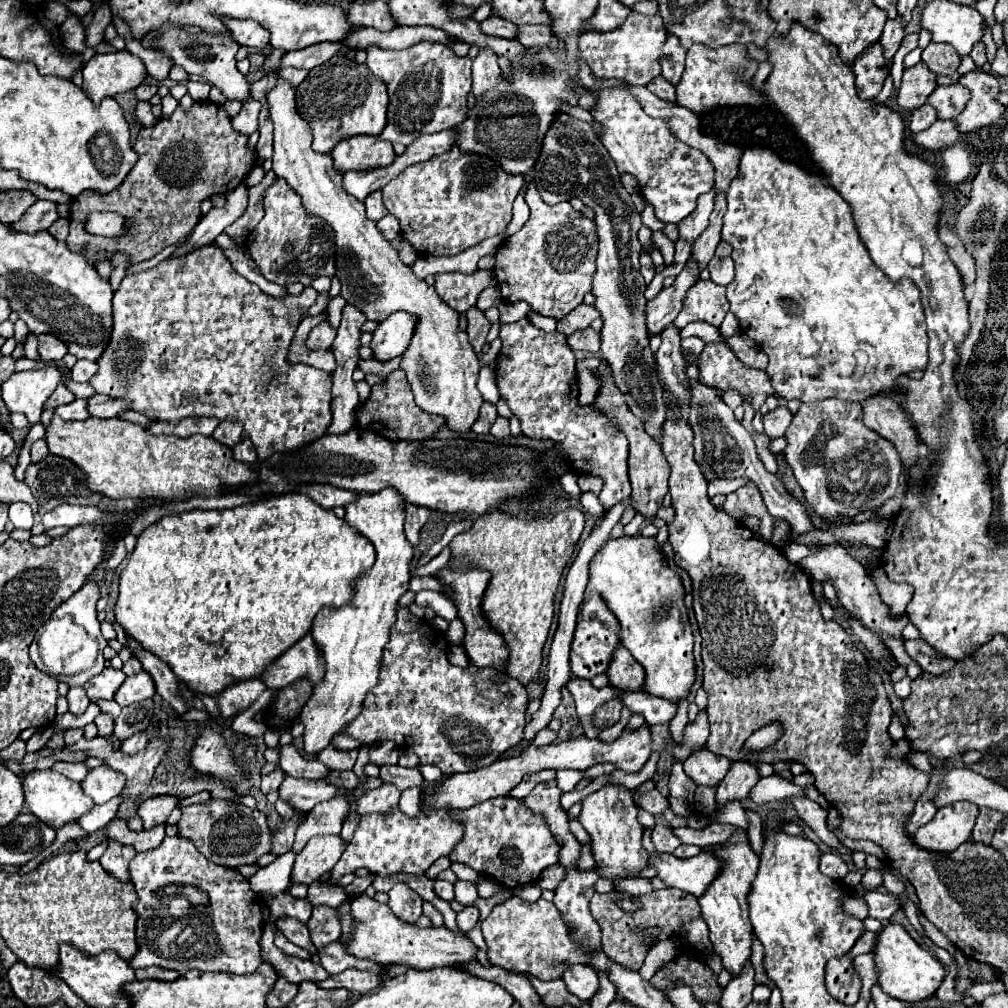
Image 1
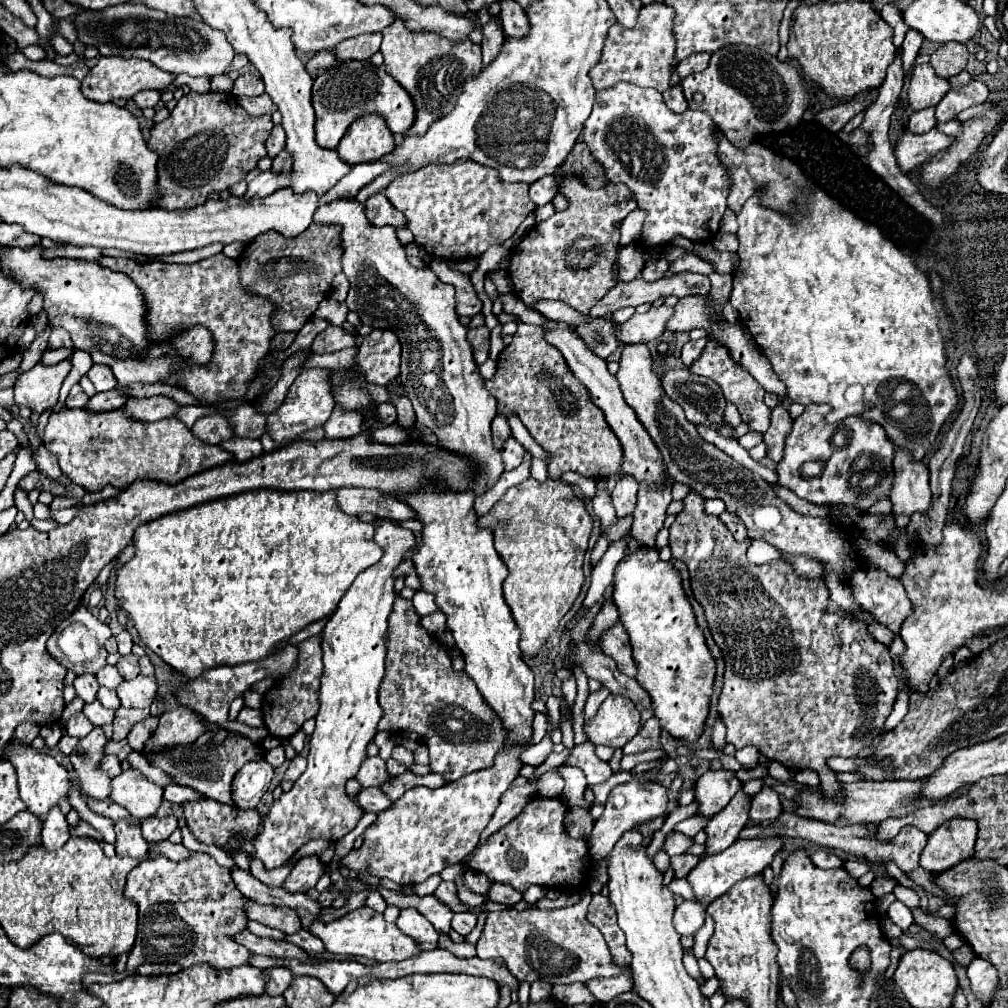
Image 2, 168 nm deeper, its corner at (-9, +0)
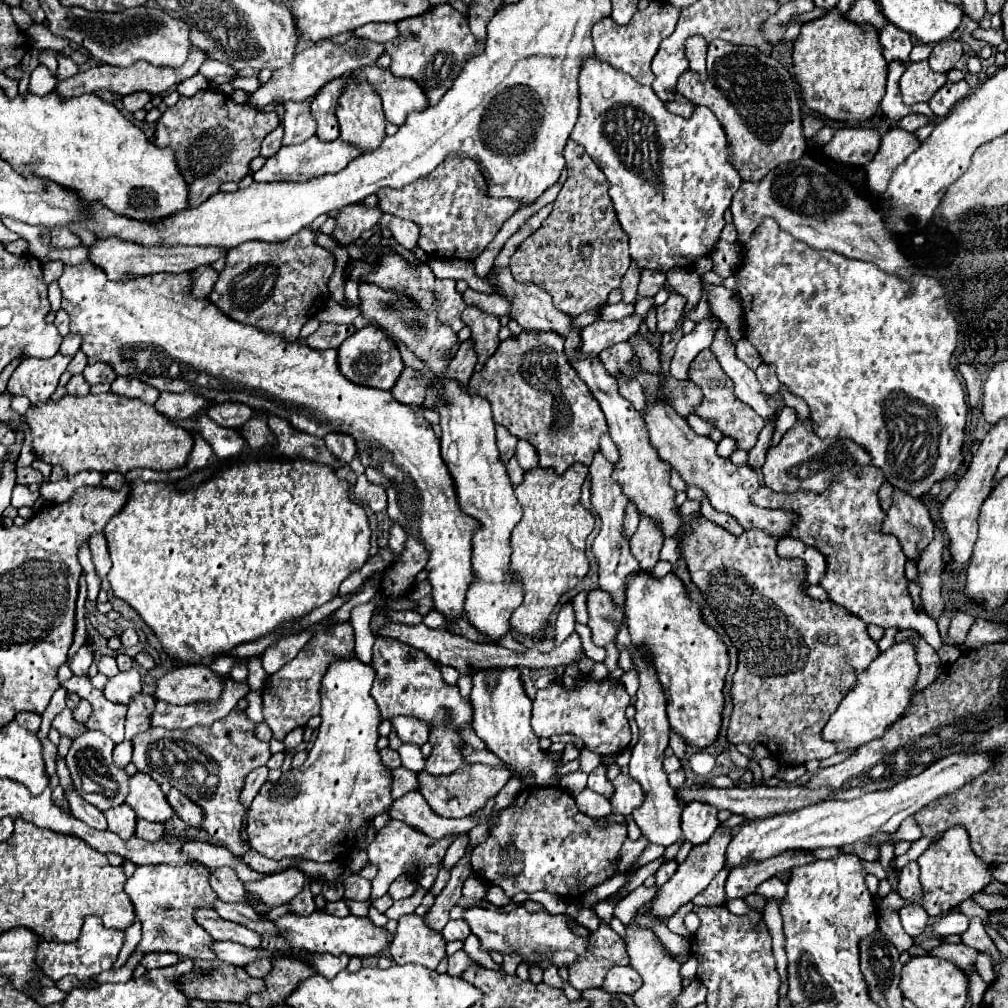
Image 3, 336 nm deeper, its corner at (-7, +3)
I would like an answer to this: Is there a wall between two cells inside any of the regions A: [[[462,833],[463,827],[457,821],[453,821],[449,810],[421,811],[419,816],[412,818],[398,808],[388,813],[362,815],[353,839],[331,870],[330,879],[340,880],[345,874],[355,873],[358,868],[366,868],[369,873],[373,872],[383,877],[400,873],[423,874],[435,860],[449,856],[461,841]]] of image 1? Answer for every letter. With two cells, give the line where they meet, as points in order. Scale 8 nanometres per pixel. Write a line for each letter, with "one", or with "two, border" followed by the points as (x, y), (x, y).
A: one

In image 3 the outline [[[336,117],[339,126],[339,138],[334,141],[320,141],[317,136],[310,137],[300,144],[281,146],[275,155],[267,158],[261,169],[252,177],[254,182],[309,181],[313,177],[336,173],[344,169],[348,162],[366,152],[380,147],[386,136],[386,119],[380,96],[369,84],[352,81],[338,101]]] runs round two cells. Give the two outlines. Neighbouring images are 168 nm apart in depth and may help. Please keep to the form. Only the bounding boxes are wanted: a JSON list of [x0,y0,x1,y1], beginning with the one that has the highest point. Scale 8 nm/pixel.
[[336,81,386,154],[251,136,361,183]]

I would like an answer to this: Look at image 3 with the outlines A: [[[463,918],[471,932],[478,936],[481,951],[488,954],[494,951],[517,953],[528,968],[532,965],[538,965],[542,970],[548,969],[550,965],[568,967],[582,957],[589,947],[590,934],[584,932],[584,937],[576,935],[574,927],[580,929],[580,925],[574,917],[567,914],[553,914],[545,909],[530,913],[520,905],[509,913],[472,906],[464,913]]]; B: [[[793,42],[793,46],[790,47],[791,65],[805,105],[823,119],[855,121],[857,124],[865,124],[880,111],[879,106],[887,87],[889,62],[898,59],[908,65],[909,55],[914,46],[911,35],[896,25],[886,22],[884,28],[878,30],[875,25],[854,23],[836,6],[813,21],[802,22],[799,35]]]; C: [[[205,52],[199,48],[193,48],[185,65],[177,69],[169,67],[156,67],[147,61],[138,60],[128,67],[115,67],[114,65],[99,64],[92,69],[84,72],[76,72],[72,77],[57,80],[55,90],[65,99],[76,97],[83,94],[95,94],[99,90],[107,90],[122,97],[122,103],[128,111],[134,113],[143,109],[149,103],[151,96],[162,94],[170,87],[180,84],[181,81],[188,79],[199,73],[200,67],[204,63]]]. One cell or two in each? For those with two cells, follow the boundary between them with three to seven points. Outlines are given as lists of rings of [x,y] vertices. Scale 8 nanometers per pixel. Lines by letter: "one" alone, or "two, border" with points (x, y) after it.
A: one
B: two, border (879, 30), (879, 43), (882, 47), (883, 57), (888, 62)
C: two, border (151, 95), (144, 90), (138, 90), (125, 94), (122, 97)

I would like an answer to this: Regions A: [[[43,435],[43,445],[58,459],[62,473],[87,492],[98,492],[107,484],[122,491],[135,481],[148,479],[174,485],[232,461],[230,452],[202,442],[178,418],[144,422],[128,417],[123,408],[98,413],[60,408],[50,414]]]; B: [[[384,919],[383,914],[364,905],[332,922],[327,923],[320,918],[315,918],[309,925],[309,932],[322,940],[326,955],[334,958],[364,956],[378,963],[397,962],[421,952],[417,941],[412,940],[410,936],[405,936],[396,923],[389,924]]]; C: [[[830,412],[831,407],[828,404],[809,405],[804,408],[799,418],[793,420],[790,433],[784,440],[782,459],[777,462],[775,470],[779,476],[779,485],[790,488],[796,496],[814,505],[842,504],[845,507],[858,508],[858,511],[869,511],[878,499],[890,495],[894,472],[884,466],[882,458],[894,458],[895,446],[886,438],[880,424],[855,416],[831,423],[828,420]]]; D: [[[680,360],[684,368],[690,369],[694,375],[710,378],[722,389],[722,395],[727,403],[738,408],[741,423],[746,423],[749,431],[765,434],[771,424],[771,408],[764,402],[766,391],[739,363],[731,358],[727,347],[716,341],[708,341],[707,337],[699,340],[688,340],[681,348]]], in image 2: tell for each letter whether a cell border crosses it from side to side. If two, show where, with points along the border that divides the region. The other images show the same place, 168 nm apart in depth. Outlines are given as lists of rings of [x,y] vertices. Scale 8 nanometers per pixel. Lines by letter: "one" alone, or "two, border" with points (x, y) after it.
A: one
B: one
C: one
D: two, border (709, 341), (699, 355), (689, 368)

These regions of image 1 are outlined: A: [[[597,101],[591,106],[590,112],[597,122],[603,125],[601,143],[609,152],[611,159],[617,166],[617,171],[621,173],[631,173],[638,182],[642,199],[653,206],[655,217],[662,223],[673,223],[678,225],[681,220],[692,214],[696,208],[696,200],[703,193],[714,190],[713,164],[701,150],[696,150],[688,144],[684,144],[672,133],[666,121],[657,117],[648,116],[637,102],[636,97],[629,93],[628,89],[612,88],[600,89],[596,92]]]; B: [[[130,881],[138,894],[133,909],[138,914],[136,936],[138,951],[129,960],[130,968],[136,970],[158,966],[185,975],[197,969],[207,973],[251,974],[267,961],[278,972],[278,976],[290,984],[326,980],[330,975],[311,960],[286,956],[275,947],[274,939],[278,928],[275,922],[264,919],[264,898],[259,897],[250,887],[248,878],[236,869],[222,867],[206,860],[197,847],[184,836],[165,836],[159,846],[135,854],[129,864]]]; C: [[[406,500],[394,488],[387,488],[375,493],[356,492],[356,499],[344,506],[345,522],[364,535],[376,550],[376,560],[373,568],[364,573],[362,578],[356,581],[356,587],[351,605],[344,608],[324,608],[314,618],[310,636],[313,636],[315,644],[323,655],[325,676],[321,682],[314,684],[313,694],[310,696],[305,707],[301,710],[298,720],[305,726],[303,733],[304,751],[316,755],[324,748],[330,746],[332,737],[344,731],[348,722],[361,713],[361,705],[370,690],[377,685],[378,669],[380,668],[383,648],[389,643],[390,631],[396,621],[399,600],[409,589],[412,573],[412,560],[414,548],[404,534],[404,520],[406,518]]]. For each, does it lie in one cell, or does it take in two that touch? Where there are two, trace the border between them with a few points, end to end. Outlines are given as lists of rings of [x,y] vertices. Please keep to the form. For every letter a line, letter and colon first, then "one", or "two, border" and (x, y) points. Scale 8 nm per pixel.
A: one
B: two, border (267, 922), (262, 929), (259, 940), (261, 956), (264, 960)
C: one

